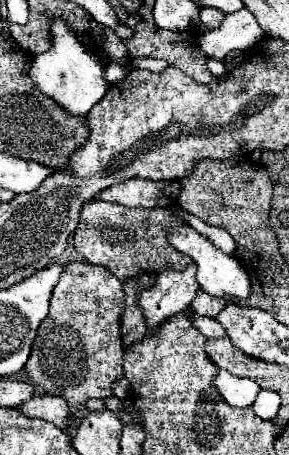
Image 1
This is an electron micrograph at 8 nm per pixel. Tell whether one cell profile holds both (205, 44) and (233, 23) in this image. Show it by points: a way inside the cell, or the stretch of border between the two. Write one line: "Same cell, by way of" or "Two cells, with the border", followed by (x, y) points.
Same cell, by way of (207, 45)

